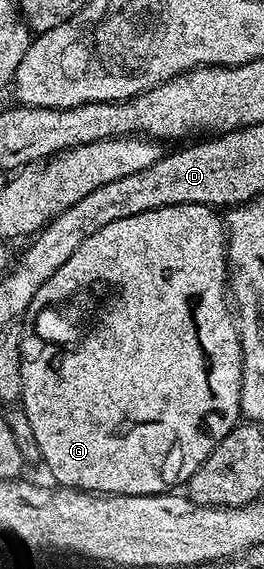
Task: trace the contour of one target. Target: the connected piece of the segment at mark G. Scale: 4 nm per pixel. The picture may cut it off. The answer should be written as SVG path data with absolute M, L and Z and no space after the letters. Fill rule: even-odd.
M200 203L193 205L169 205L161 209L153 209L145 213L137 213L133 217L121 217L121 221L113 221L109 225L105 225L105 229L97 229L97 233L93 233L93 237L85 237L85 241L81 245L77 245L77 253L73 253L73 257L69 257L69 261L65 261L65 265L61 265L61 269L57 269L57 273L53 273L53 277L49 277L45 281L45 285L41 285L41 289L37 289L37 293L33 297L31 307L54 308L56 305L66 304L69 297L73 297L77 287L83 287L86 282L101 279L105 281L105 285L110 287L118 287L119 300L115 305L107 310L107 314L103 317L103 326L99 327L97 334L86 346L81 347L79 353L85 353L83 361L75 357L65 359L65 363L60 367L49 367L45 371L39 369L39 361L43 357L43 361L49 361L49 353L46 343L34 335L24 338L24 346L26 355L22 361L21 379L22 379L22 397L20 399L21 408L29 418L29 423L37 441L38 449L41 453L41 461L43 465L47 465L53 480L56 484L63 487L71 487L75 490L90 491L94 494L112 494L112 495L161 495L170 492L178 485L186 484L188 479L193 477L193 473L206 459L209 453L213 453L213 449L219 442L229 434L231 430L240 422L241 412L239 402L241 401L241 385L243 384L243 354L241 353L240 337L238 324L236 323L232 308L229 306L229 268L227 265L227 237L225 234L225 223L221 218L220 212L213 207L206 207ZM81 373L91 373L93 385L91 385L91 407L89 401L85 401L85 407L77 407L77 403L71 405L71 397L75 395L67 395L67 387L61 385L71 385L71 381L65 379L79 379Z

